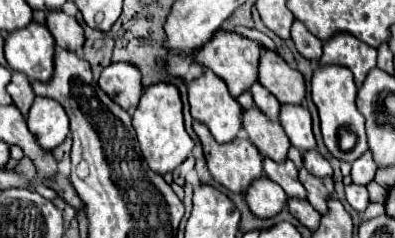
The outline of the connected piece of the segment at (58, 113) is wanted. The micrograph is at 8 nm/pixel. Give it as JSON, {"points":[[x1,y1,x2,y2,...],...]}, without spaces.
{"points":[[36,97,26,123,44,151,52,151,68,135,68,117,54,99]]}

